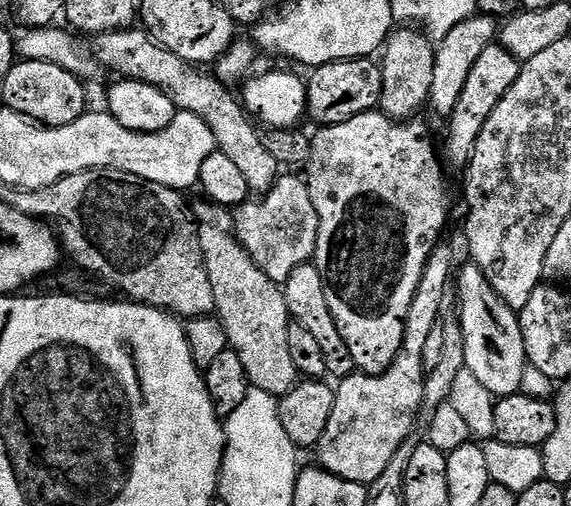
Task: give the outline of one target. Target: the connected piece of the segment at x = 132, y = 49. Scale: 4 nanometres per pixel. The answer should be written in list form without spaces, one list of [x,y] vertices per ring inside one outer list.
[[[141,29],[127,31],[109,31],[106,35],[98,35],[92,40],[92,58],[96,59],[102,68],[114,71],[122,80],[133,79],[136,83],[146,83],[160,89],[164,95],[172,99],[178,111],[195,113],[199,118],[205,119],[207,125],[213,130],[217,151],[231,157],[231,162],[247,181],[250,192],[264,193],[273,187],[278,178],[279,164],[274,155],[260,153],[256,155],[251,148],[258,146],[257,131],[254,120],[247,114],[246,109],[229,94],[226,86],[216,78],[204,75],[204,70],[198,69],[194,64],[180,59],[166,47],[162,47],[152,35]]]

